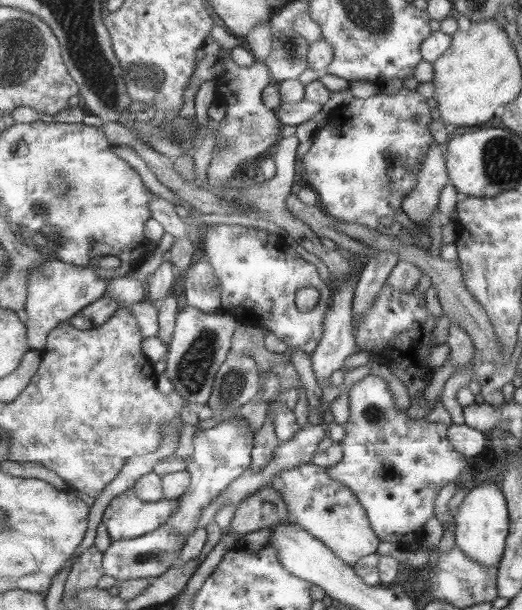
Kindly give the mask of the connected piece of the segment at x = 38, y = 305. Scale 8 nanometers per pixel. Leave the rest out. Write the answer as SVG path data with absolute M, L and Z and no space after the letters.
M48 260L31 271L31 294L27 303L28 334L31 348L44 350L50 335L63 323L73 321L88 306L110 294L113 278L103 278L95 267L68 264L63 260Z

